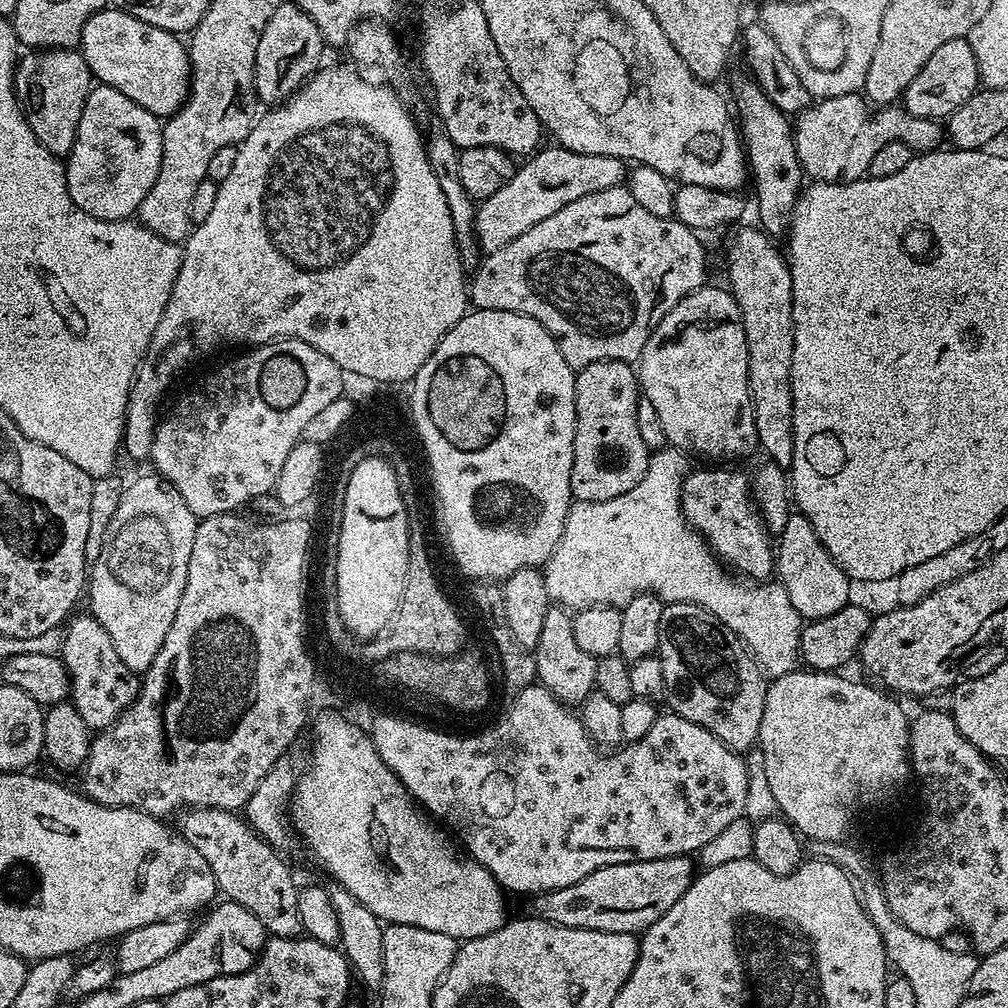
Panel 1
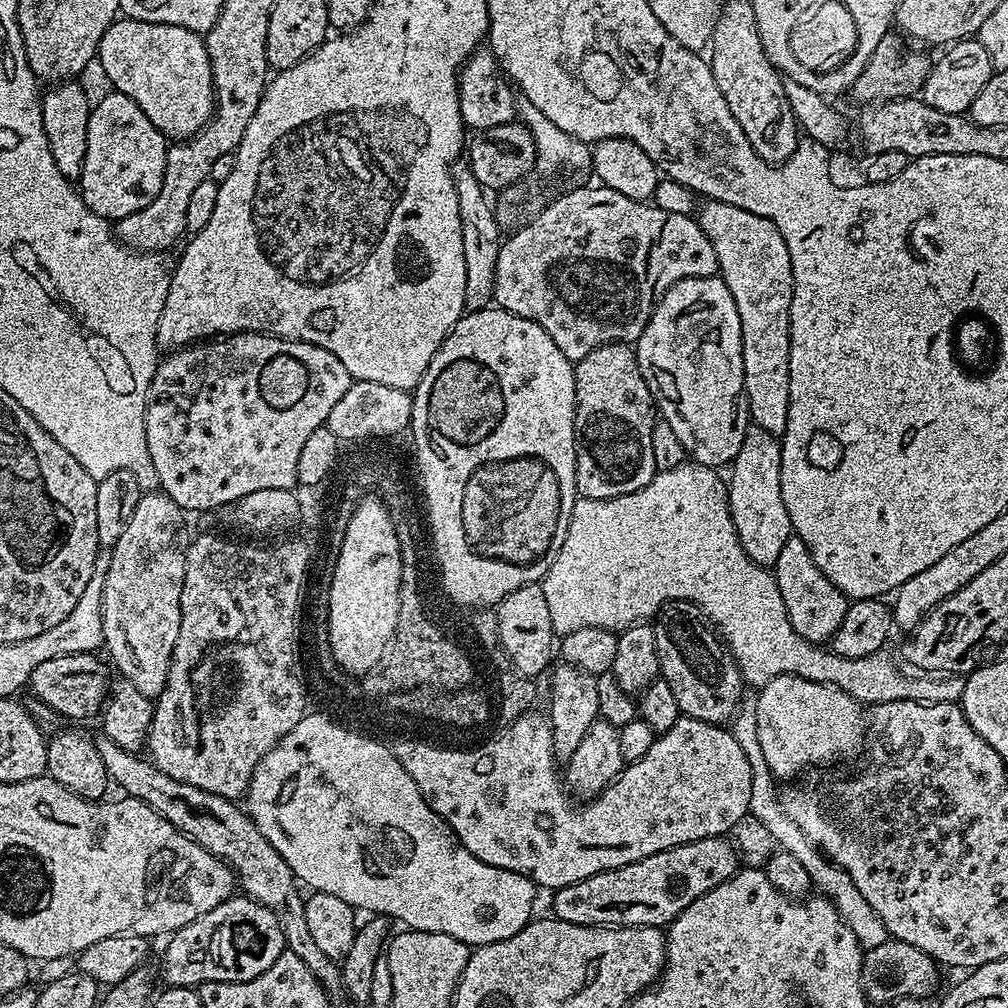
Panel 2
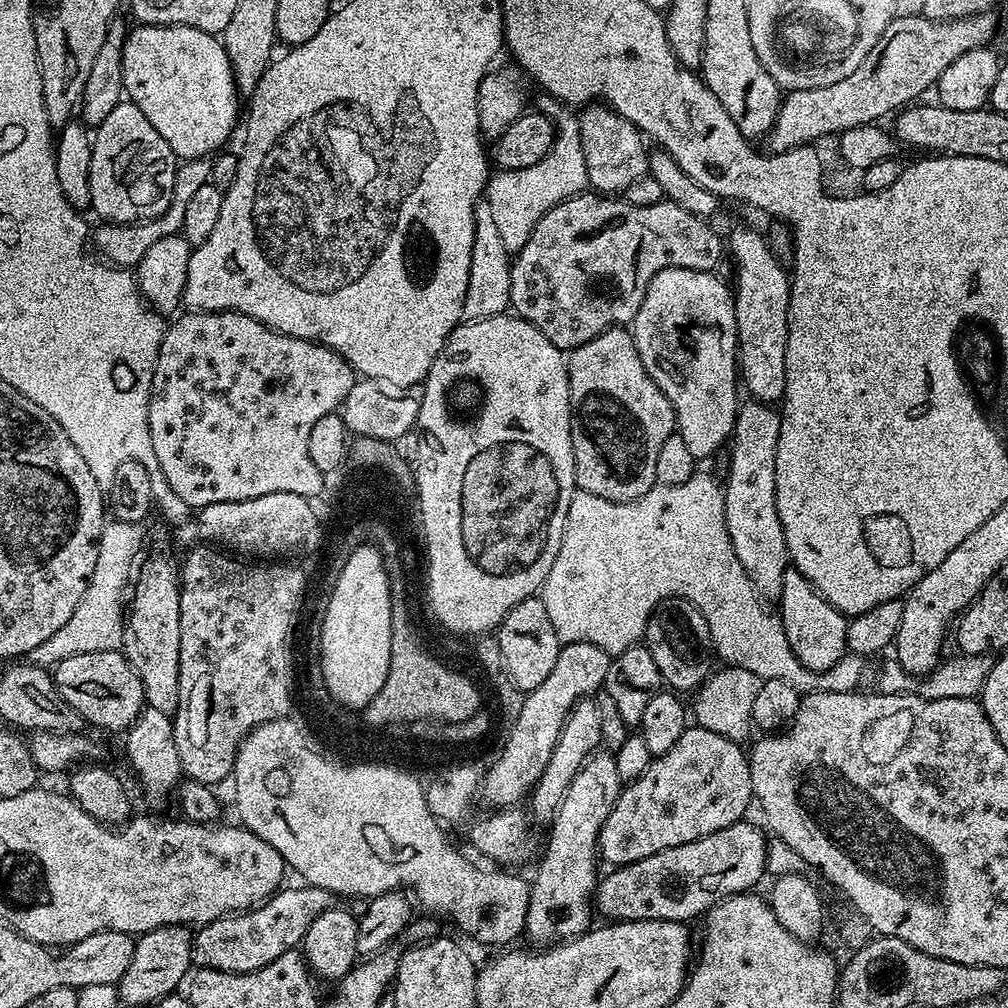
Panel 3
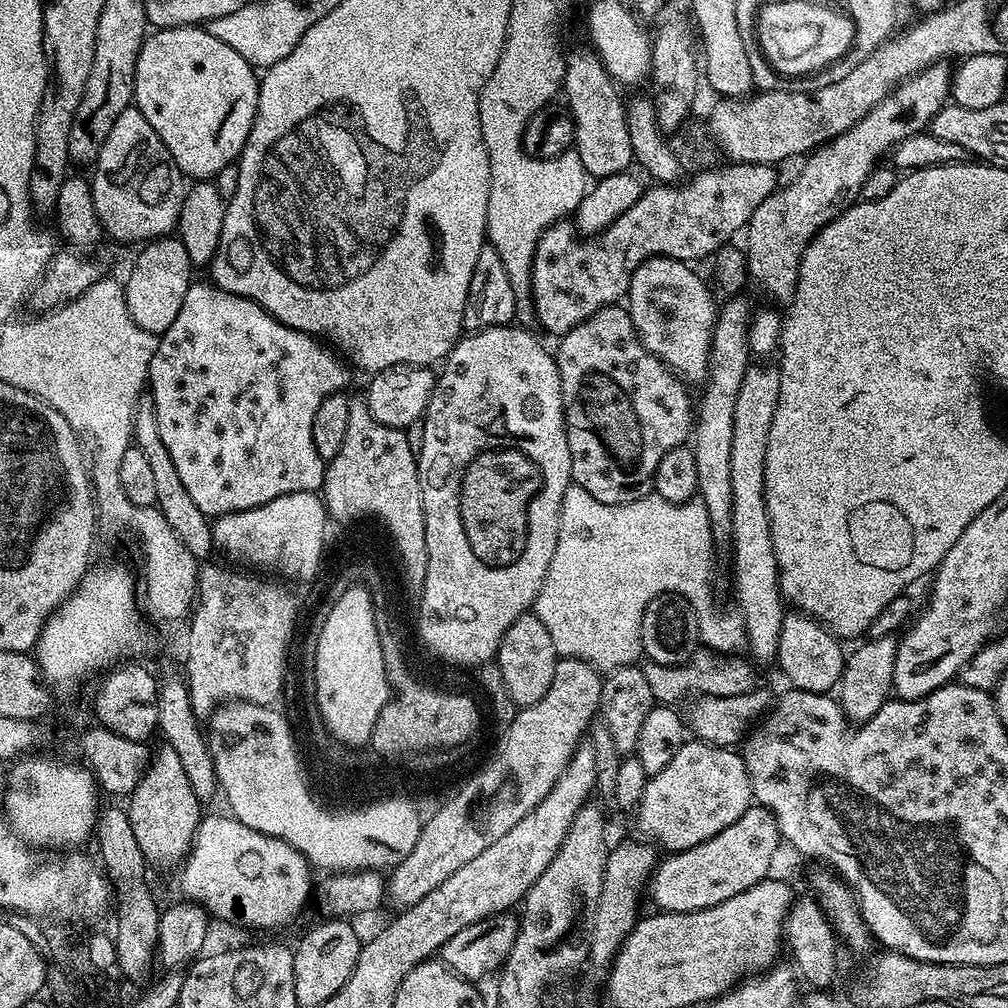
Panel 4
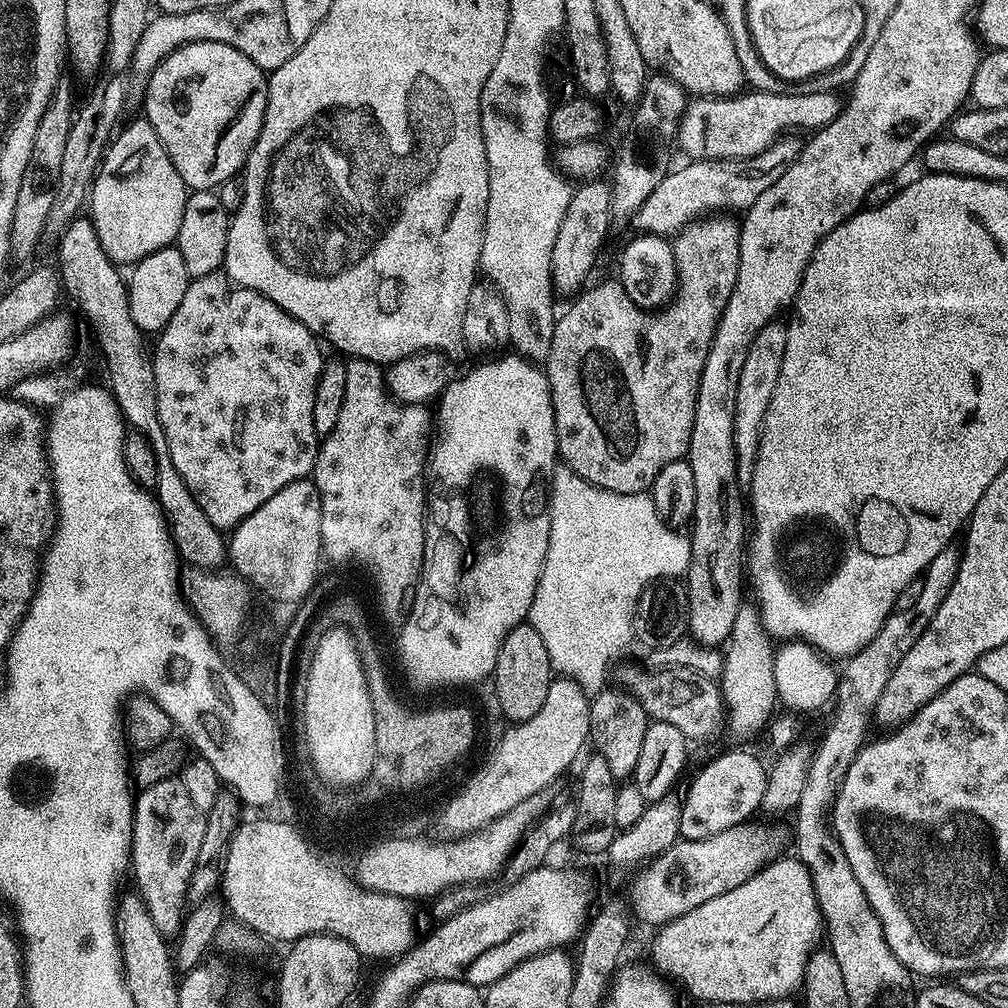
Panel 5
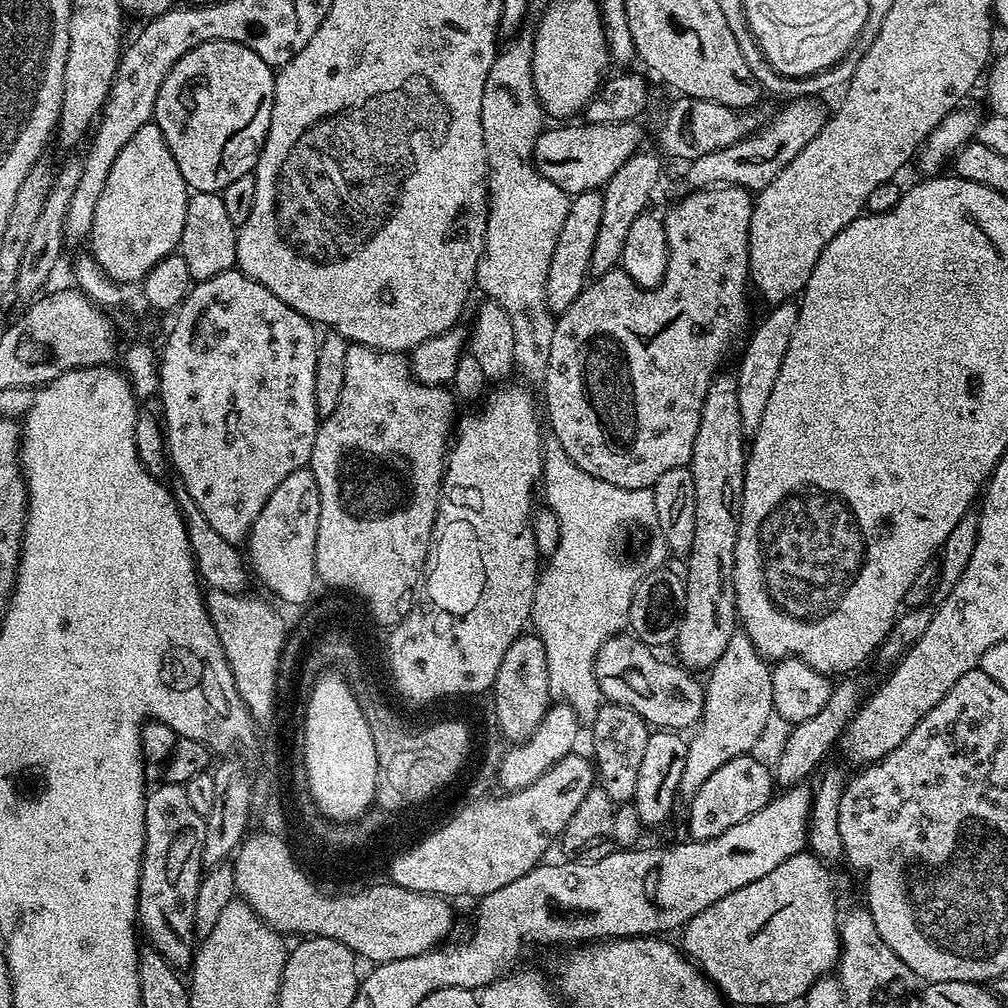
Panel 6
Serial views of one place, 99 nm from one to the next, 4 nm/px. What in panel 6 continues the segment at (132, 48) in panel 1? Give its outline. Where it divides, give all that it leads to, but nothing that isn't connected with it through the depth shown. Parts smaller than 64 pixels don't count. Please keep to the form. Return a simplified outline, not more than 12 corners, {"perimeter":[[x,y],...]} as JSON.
{"perimeter":[[238,42],[182,54],[154,123],[192,192],[249,175],[276,72]]}

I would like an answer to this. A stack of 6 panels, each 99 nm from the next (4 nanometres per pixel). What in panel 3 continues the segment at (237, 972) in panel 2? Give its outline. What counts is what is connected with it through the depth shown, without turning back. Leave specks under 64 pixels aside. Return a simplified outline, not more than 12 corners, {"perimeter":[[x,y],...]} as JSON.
{"perimeter":[[281,887],[203,925],[193,965],[253,972],[299,949],[334,893]]}

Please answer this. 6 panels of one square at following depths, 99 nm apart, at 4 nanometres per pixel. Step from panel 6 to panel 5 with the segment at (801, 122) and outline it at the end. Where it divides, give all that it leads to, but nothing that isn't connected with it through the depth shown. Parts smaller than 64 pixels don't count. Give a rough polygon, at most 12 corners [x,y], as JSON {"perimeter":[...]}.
{"perimeter":[[801,145],[748,160],[692,160],[642,202],[641,233],[672,238],[715,213],[743,213]]}

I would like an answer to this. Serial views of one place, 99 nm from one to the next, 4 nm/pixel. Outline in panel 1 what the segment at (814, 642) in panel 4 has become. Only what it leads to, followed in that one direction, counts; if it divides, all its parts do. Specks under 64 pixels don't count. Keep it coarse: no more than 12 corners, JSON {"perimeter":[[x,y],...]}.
{"perimeter":[[789,514],[774,576],[801,621],[830,618],[853,581],[808,516]]}

